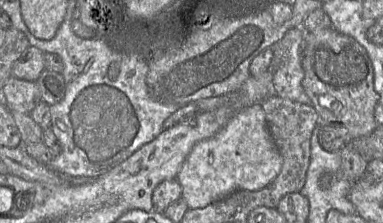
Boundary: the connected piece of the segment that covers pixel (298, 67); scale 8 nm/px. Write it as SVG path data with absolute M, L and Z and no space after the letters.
M303 26L289 29L280 41L271 46L274 56L268 69L273 70L276 95L312 105L311 99L302 86L304 44Z

